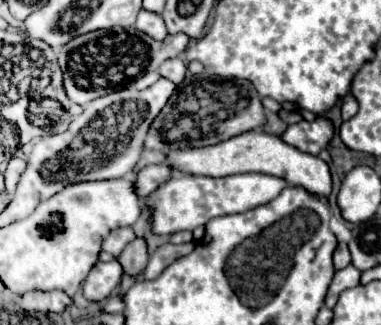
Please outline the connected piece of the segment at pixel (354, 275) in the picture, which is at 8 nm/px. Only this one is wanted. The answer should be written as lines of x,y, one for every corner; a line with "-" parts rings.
348,265
340,271
334,273
334,279
330,283
330,289
328,289
328,295
326,295
326,305
330,309
334,309
336,301
338,301
338,295
344,291
344,289
350,289
350,287
356,287
360,281
360,271
354,267
354,265

